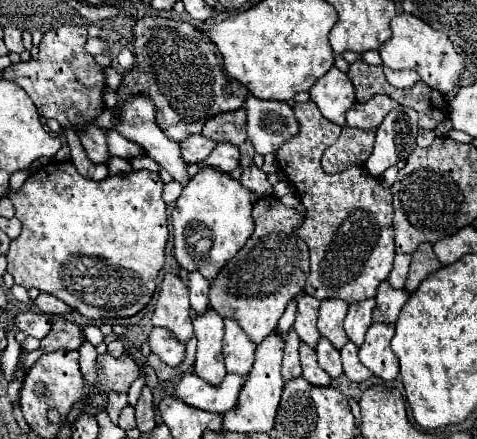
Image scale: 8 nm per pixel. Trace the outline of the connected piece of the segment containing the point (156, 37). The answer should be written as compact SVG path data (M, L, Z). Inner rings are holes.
M147 16L135 24L133 34L137 64L123 74L123 82L117 90L119 104L129 94L147 94L157 106L161 130L171 140L183 142L187 136L199 134L211 116L243 108L249 90L239 80L227 76L223 56L205 32L189 22ZM165 20L171 20L171 28L165 26Z

